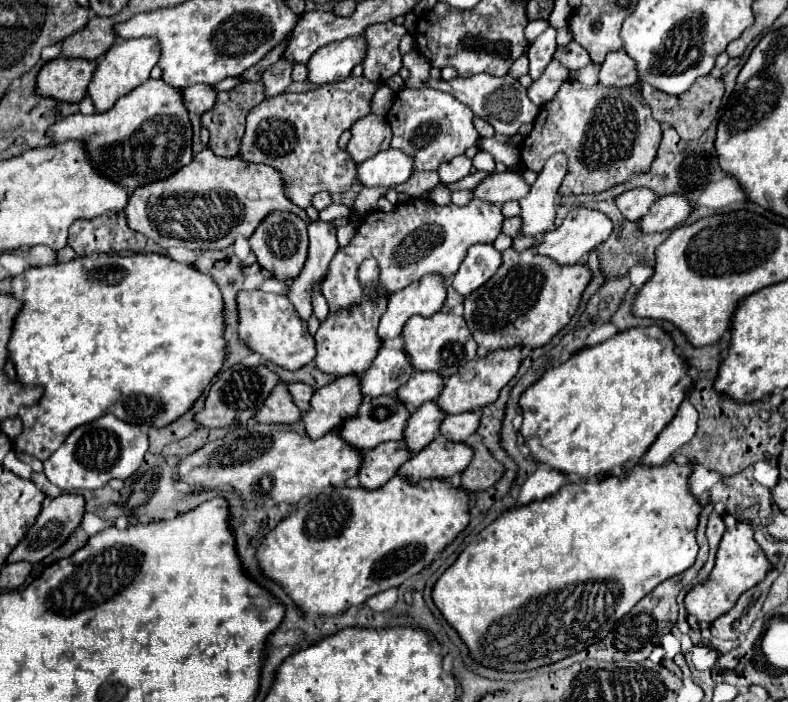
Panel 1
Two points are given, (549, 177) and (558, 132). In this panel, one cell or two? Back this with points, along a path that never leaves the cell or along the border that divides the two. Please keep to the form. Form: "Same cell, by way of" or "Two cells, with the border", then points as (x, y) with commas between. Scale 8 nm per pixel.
Two cells, with the border (539, 173), (542, 171), (544, 164), (554, 154), (564, 153), (568, 157), (568, 174), (566, 174), (560, 186), (560, 197)

